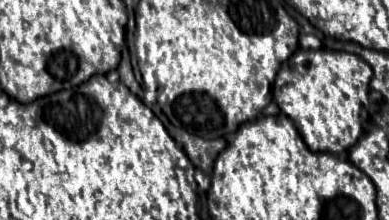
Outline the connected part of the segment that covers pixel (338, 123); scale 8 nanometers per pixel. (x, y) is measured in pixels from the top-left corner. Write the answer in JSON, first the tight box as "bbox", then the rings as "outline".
{"bbox":[273,50,371,154],"outline":[[[297,50],[273,82],[273,98],[287,114],[311,152],[341,154],[349,150],[363,132],[363,120],[369,108],[371,66],[349,52],[335,50]]]}

